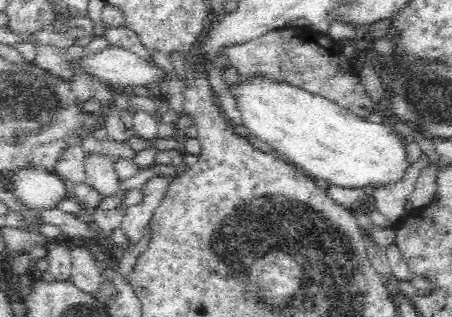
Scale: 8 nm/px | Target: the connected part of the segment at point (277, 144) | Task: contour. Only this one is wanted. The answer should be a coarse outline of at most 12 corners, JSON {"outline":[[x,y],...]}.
{"outline":[[261,75],[227,84],[243,126],[314,179],[409,168],[389,122]]}

